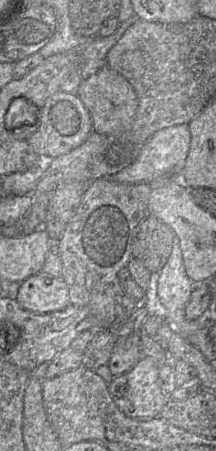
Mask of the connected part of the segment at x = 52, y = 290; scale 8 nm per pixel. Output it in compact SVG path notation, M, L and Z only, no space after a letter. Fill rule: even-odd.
M42 271L21 283L16 300L24 309L39 314L60 311L70 305L69 290L63 278Z

